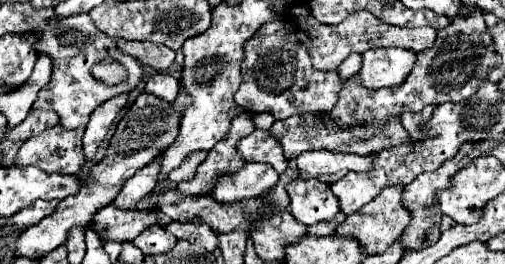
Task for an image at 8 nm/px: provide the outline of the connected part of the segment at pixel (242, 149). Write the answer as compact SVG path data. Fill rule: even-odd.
M256 129L248 137L240 139L238 153L246 163L268 163L278 173L284 173L288 167L288 161L282 155L282 145L268 131Z

